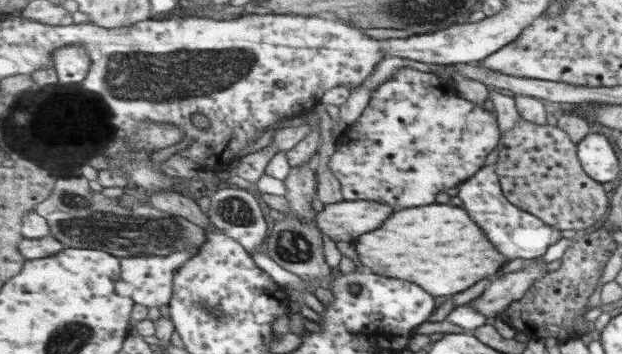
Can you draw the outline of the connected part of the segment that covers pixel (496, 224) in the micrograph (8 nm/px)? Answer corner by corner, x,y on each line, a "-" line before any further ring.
497,163
484,166
475,178
464,182
459,188
458,196
465,201
465,207
467,211
471,211
471,217
487,231
491,241
510,261
543,257
551,251
552,245
557,245
563,239
562,229
556,228
532,211
517,207
506,196

